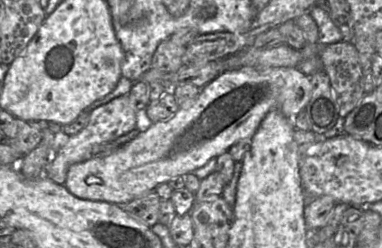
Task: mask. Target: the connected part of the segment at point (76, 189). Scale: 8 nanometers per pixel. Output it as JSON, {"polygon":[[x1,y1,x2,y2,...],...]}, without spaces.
{"polygon":[[242,67,224,72,201,88,198,97,189,107,180,107,167,120,149,123,146,130,141,131,111,155,71,165,64,186,80,199,105,201,123,206,150,191,155,191,159,184,168,183,177,176,193,173,210,159,228,151,236,142,251,139,269,111,278,109,293,120,299,112,305,110,311,91,309,76,297,67]]}

